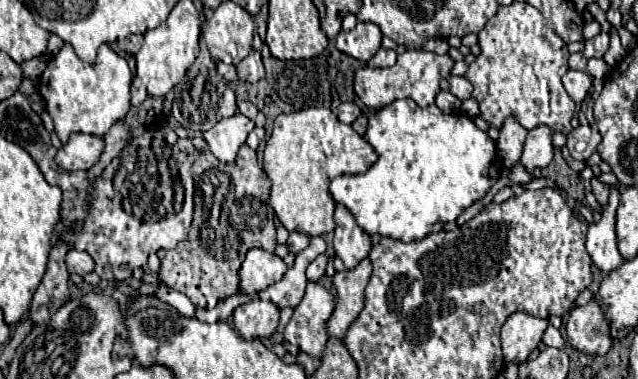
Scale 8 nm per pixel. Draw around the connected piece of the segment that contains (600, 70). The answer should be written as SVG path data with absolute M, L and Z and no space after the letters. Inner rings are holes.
M588 59L586 73L594 79L604 79L606 73L608 73L608 65L604 63L604 59Z

